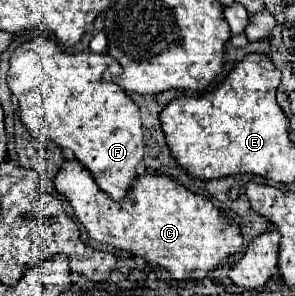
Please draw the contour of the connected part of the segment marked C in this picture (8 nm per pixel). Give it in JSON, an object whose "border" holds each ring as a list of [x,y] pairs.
{"border":[[[65,160],[55,176],[55,188],[71,202],[75,218],[95,242],[141,256],[149,264],[169,270],[175,280],[201,280],[243,246],[241,230],[231,218],[169,176],[139,176],[127,196],[115,202],[97,186],[85,166]]]}

